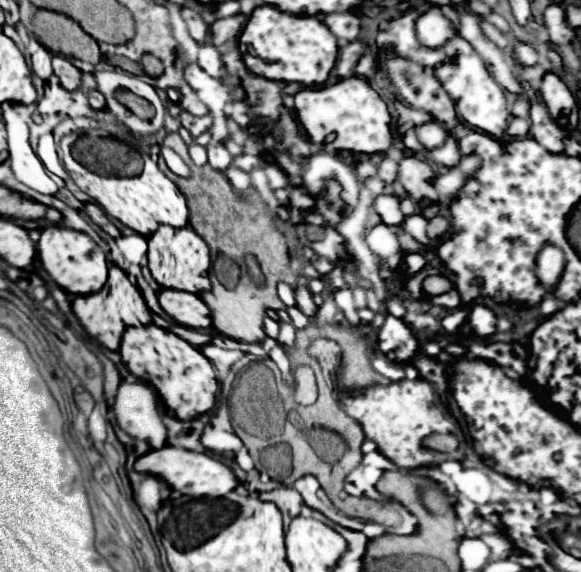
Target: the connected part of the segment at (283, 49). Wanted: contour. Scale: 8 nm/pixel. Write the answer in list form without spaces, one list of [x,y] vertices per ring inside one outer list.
[[[262,4],[248,16],[240,38],[238,50],[250,72],[278,80],[298,84],[324,84],[338,54],[338,42],[328,26],[316,16],[294,16],[274,6]]]

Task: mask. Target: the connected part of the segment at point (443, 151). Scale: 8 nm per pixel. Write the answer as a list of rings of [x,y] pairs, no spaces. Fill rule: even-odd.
[[[452,140],[452,144],[448,144],[448,146],[442,146],[442,148],[432,150],[432,154],[442,156],[442,166],[456,166],[456,164],[460,162],[460,158],[462,158],[458,146],[454,146],[454,140]]]

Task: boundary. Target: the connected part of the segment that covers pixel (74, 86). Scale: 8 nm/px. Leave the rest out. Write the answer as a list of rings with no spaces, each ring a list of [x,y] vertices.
[[[56,54],[52,58],[52,68],[54,68],[54,74],[60,78],[60,84],[66,88],[66,90],[78,90],[80,88],[80,78],[82,78],[82,72],[64,56]]]

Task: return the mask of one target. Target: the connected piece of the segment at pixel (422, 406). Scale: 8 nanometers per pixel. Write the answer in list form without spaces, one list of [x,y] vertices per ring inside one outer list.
[[[422,378],[398,380],[390,382],[388,386],[370,386],[364,392],[342,400],[342,408],[362,426],[364,436],[378,446],[380,454],[392,460],[398,468],[418,468],[426,464],[438,464],[442,460],[462,460],[460,450],[442,454],[422,446],[422,440],[432,432],[452,432],[462,436],[456,420],[448,414],[448,410],[436,404],[434,386]]]

